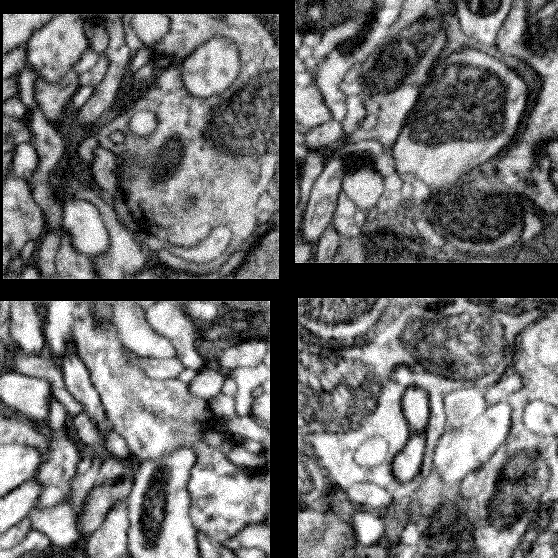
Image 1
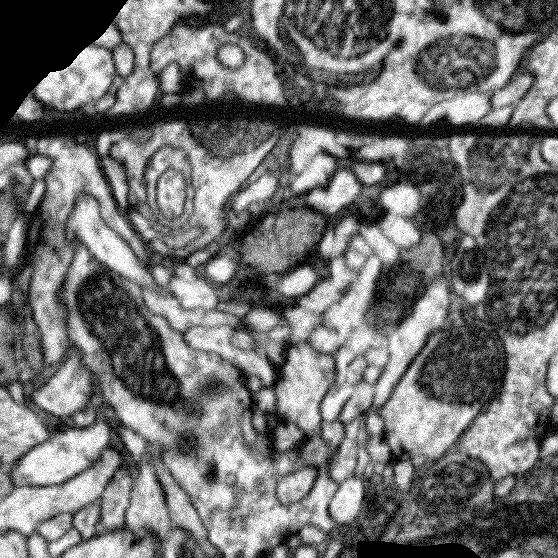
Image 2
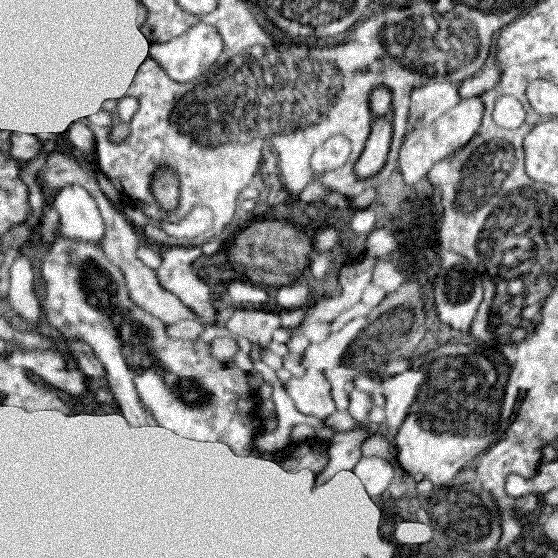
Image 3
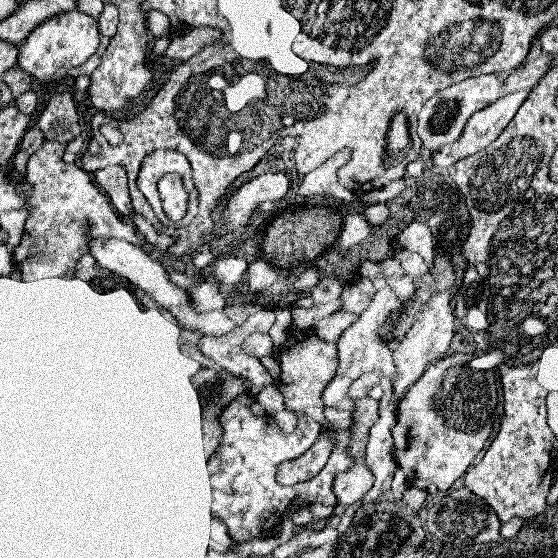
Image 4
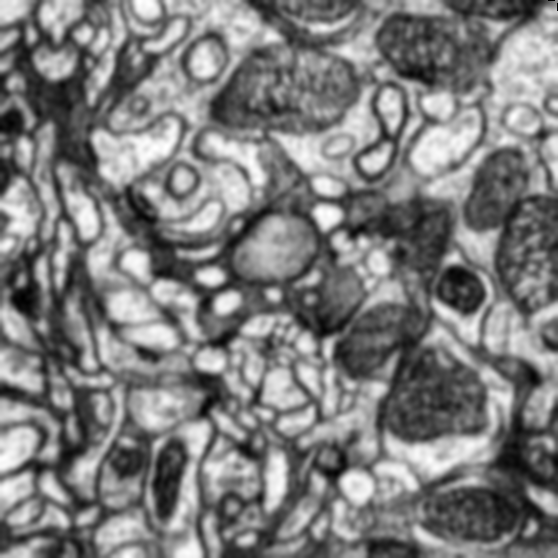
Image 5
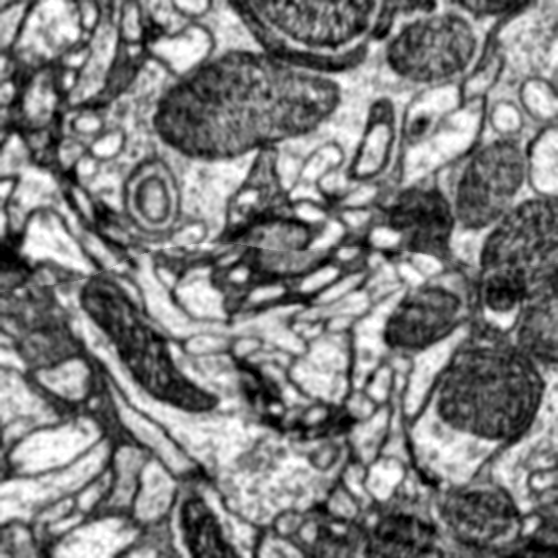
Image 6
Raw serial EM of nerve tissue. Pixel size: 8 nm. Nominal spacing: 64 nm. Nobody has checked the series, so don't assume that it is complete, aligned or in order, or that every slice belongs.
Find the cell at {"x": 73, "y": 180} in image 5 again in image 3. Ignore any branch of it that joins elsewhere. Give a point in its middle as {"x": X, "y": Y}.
{"x": 78, "y": 215}

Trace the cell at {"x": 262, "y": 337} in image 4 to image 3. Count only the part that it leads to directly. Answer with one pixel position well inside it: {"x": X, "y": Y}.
{"x": 224, "y": 349}

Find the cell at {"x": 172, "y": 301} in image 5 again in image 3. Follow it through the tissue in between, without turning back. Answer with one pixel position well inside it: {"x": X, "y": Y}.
{"x": 178, "y": 277}

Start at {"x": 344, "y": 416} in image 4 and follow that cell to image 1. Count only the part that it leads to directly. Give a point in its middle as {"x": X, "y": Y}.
{"x": 320, "y": 137}

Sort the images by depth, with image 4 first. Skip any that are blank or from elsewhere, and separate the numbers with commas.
4, 2, 6, 3, 1, 5

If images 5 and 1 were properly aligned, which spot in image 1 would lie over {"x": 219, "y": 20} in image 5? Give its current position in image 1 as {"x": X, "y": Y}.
{"x": 226, "y": 31}

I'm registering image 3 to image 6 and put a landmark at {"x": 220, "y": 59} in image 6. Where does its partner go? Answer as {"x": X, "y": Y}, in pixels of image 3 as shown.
{"x": 228, "y": 58}

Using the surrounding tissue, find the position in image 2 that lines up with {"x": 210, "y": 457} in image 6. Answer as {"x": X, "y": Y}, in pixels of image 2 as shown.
{"x": 198, "y": 487}

